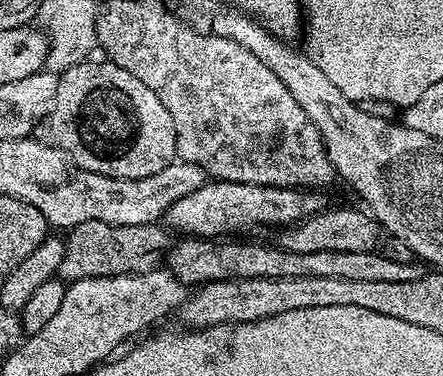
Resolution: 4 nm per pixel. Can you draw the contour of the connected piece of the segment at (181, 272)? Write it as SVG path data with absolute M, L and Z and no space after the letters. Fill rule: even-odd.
M184 237L168 252L166 270L179 283L185 285L203 285L206 283L222 283L227 279L294 279L296 277L334 277L338 281L418 281L426 274L425 268L419 262L403 264L392 261L379 250L370 253L290 253L282 251L277 246L262 247L244 241L207 241Z

